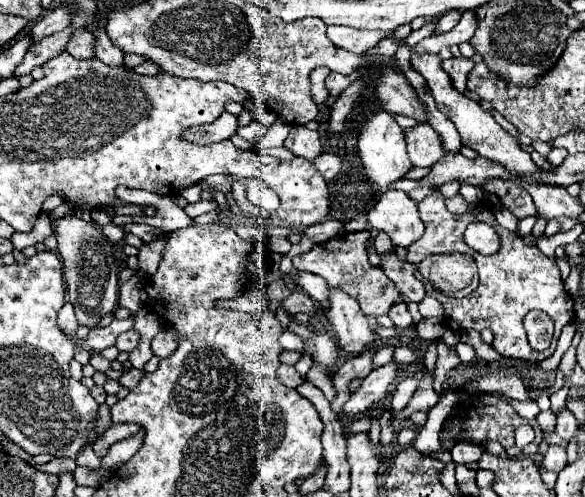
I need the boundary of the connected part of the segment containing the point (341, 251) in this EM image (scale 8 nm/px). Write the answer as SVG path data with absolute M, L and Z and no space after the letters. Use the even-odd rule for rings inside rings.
M362 231L362 233L344 233L338 235L326 243L318 243L314 245L310 251L292 257L292 263L298 271L310 271L316 273L320 277L326 279L326 283L330 287L340 287L344 289L350 297L354 297L360 303L360 309L364 311L364 315L376 323L378 317L386 315L392 307L392 303L396 303L400 299L400 291L396 289L396 285L384 275L384 271L380 271L378 267L374 267L368 261L368 253L366 253L366 241L368 241L370 233Z

